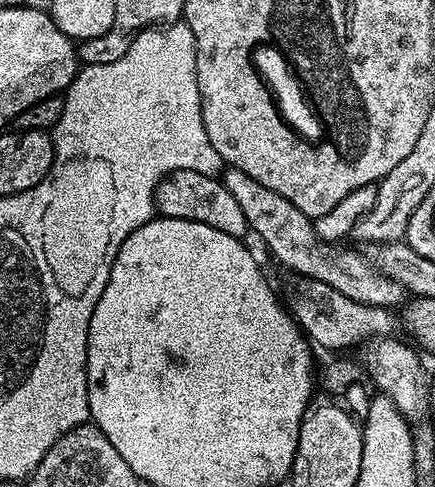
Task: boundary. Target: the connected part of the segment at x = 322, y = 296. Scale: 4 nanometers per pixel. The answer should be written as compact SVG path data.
M310 282L307 285L306 293L302 296L302 306L296 311L296 316L305 335L315 345L318 343L322 348L346 348L349 344L356 343L360 336L390 338L395 335L395 313L391 309L368 306L364 302L352 302L352 298L340 294L340 290L327 284Z

